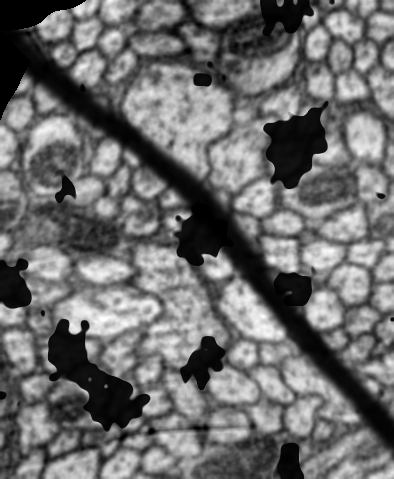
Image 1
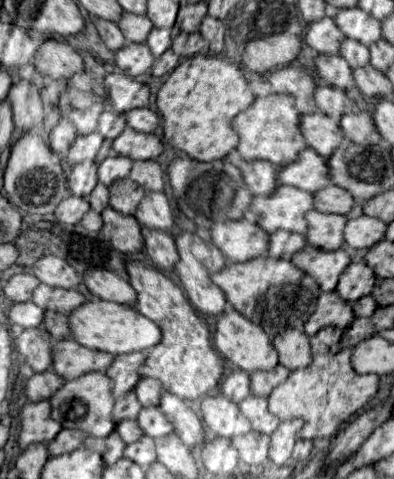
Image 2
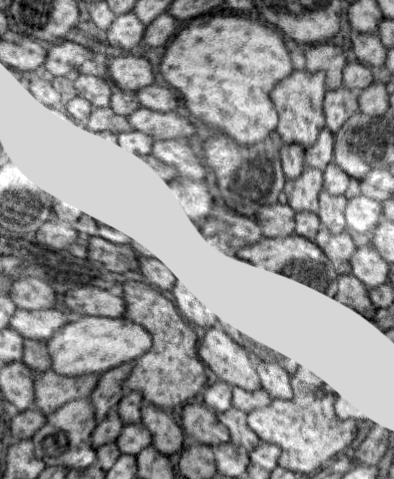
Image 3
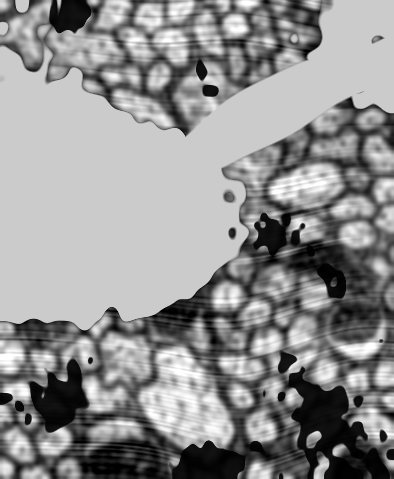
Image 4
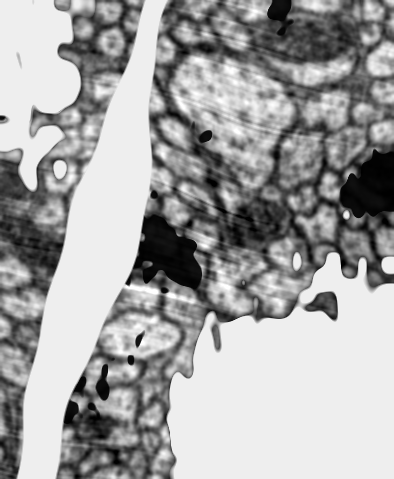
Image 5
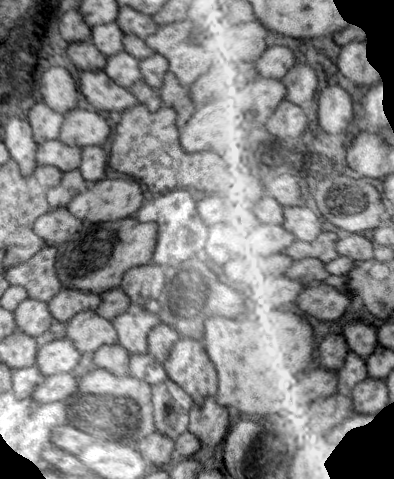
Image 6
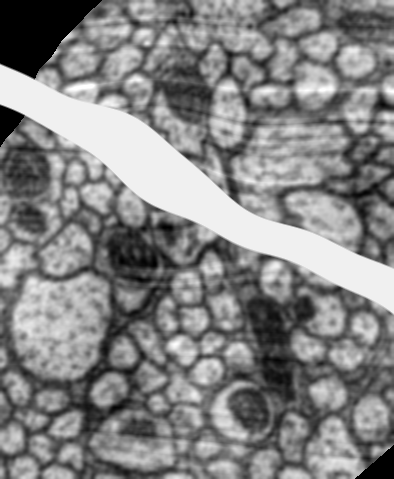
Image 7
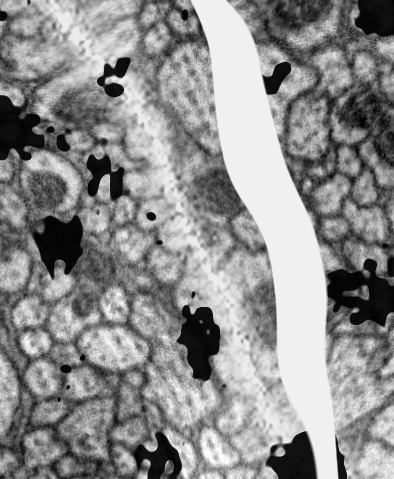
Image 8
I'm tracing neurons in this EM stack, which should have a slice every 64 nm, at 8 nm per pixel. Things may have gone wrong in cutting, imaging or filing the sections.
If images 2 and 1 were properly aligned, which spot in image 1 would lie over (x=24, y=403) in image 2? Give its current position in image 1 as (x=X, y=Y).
(x=24, y=406)

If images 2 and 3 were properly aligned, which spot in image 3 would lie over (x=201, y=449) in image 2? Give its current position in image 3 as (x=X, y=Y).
(x=175, y=456)

